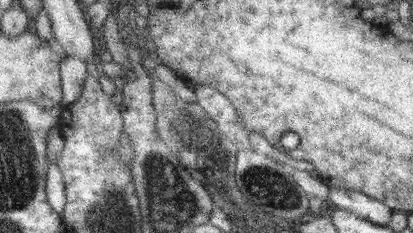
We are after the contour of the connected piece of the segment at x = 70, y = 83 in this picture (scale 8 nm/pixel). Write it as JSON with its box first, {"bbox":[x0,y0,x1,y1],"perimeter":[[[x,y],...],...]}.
{"bbox":[58,55,86,105],"perimeter":[[[65,55],[58,65],[61,74],[61,91],[63,105],[70,105],[80,97],[82,91],[82,81],[86,77],[86,64],[76,57]]]}

